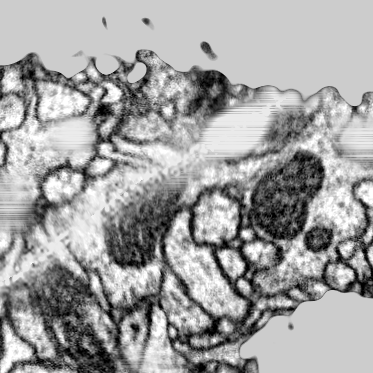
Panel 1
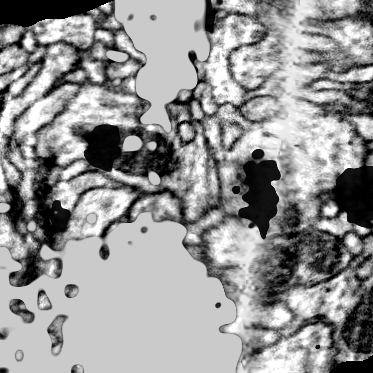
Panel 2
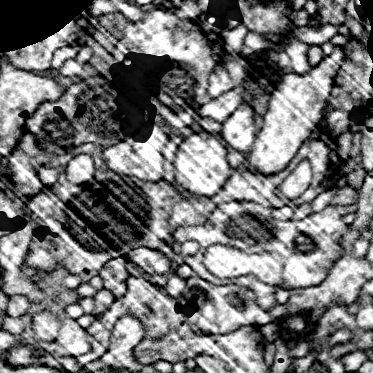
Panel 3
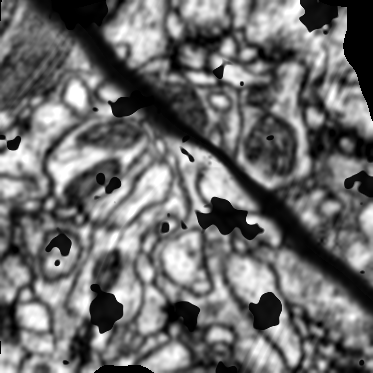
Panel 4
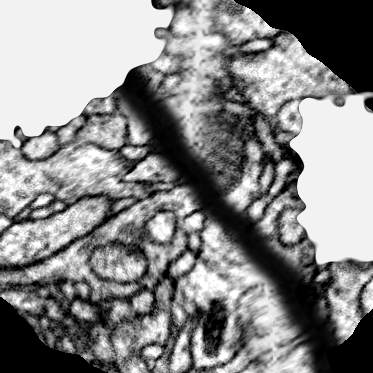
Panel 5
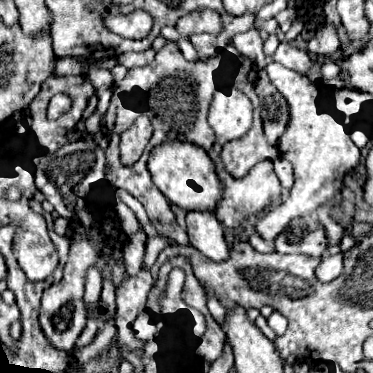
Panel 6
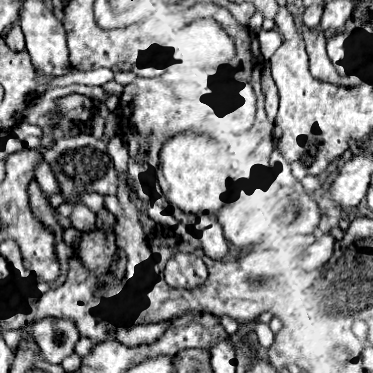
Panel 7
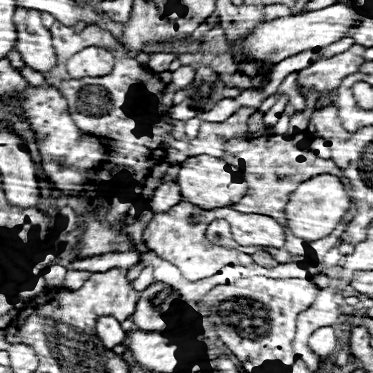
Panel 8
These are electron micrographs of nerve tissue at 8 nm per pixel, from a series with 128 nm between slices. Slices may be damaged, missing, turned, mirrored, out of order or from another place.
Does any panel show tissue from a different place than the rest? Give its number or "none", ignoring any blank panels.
none

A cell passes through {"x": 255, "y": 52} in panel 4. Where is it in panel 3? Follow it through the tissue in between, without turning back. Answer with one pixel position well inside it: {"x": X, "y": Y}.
{"x": 27, "y": 183}

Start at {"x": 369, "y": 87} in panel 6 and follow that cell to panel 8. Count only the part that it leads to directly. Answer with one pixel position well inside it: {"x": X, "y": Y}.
{"x": 322, "y": 343}

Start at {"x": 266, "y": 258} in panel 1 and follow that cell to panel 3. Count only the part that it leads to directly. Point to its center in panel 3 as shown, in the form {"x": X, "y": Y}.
{"x": 220, "y": 81}

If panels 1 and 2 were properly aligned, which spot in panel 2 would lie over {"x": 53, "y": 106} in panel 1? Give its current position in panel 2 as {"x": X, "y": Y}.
{"x": 245, "y": 65}

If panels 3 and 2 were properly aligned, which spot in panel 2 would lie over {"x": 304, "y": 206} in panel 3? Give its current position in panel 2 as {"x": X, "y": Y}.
{"x": 71, "y": 163}

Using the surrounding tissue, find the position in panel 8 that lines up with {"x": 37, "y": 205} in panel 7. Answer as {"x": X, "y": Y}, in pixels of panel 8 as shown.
{"x": 168, "y": 41}

